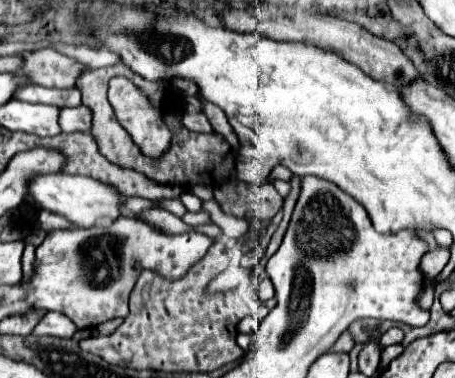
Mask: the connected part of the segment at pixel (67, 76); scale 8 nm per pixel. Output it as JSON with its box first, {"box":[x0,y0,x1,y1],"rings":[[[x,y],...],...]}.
{"box":[21,48,89,88],"rings":[[[39,48],[33,52],[21,52],[21,72],[35,82],[51,88],[73,88],[77,78],[89,70],[81,62],[57,52],[55,48]]]}

